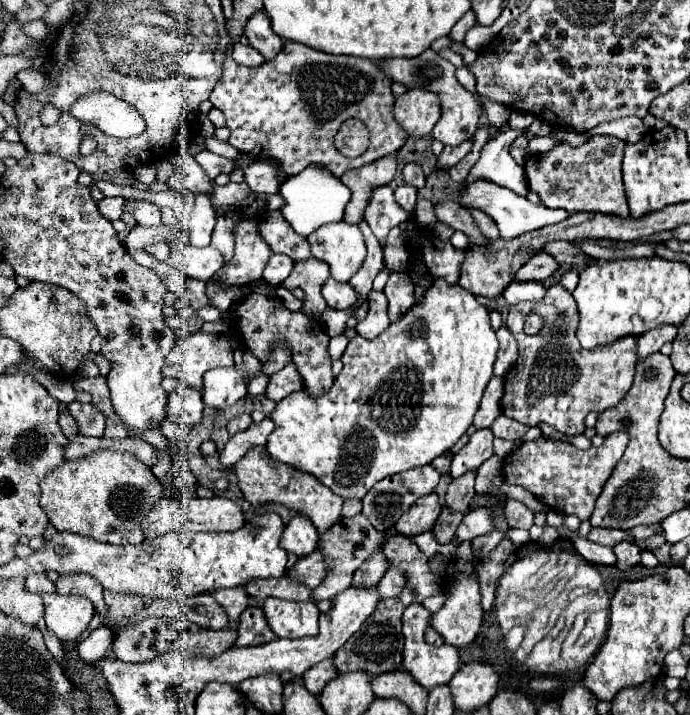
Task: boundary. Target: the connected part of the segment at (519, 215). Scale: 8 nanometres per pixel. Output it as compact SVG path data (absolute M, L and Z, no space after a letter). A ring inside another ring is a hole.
M474 180L470 184L464 184L458 192L460 192L460 202L466 208L482 210L496 222L502 238L516 238L524 232L530 232L530 230L536 230L536 228L542 228L542 226L548 226L548 224L562 222L568 216L568 212L564 212L562 208L552 210L552 208L546 208L542 204L532 204L530 200L518 196L516 192L512 192L504 186L492 184L490 180Z

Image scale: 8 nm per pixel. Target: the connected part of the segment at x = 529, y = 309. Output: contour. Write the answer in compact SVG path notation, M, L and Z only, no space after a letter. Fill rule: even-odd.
M554 282L546 296L538 302L522 302L510 306L506 324L514 332L520 354L514 368L504 376L504 396L502 412L508 418L514 418L528 426L538 426L546 422L562 434L582 434L584 418L590 412L602 412L616 406L632 386L634 366L636 366L636 336L616 340L616 344L606 344L604 348L584 350L578 342L576 328L580 316L576 300L572 294L558 282ZM528 314L538 314L544 320L544 326L536 334L524 334L524 322ZM560 394L572 394L574 400L566 410L558 410L556 402Z

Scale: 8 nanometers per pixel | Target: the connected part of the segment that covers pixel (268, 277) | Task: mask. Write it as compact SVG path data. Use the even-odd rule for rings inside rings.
M274 254L274 256L270 258L270 262L268 262L268 266L264 268L262 278L264 278L268 284L278 286L278 284L292 272L292 268L294 268L294 260L292 260L292 258L288 258L288 256L284 256L284 254Z

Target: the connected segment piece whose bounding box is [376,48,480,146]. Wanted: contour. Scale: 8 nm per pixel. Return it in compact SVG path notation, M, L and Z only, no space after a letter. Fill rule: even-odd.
M432 48L424 50L420 56L416 58L396 58L396 60L378 60L376 62L382 72L392 80L392 82L400 82L404 84L408 90L410 88L422 88L422 90L428 90L432 94L436 94L440 98L440 106L442 106L442 114L440 114L440 120L436 122L434 130L432 130L432 136L436 140L440 140L442 144L448 144L448 146L458 146L460 142L468 140L474 136L474 132L478 130L478 120L480 120L480 108L476 104L476 100L472 98L472 94L456 80L454 72L456 68L440 58Z

